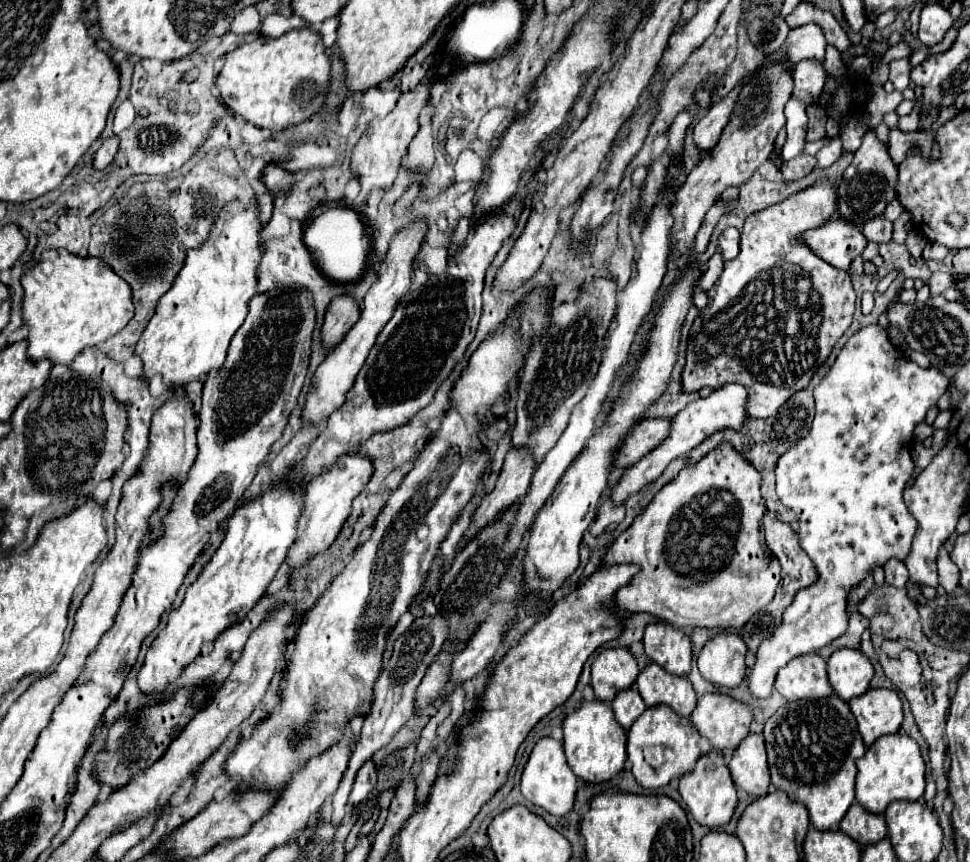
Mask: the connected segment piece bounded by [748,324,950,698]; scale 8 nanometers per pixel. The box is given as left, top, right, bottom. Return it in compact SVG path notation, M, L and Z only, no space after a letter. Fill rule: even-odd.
M878 324L858 330L814 390L816 416L810 432L778 458L776 492L780 502L792 508L800 518L800 546L814 562L818 580L794 596L778 630L760 644L756 662L748 670L750 692L756 698L770 696L778 670L792 658L818 652L848 628L848 594L872 572L872 568L884 566L890 558L904 560L910 552L916 522L910 518L902 500L902 492L914 476L914 462L908 446L912 444L914 426L936 406L950 380L946 380L940 370L924 370L898 352L900 350L888 340L888 332Z

